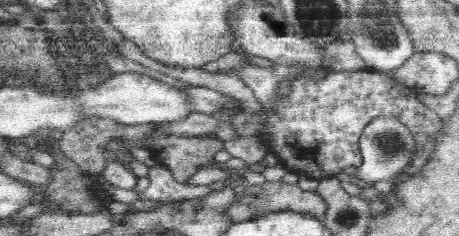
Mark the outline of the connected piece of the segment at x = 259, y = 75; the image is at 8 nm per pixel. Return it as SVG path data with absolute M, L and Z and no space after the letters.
M256 64L229 70L220 69L217 73L237 75L248 87L250 87L257 101L266 110L275 111L272 107L272 96L276 86L288 76L300 75L304 71L292 71L292 67L280 67L278 64L270 68L260 67Z

